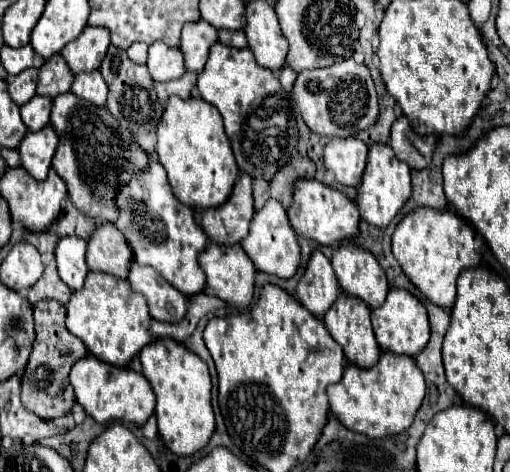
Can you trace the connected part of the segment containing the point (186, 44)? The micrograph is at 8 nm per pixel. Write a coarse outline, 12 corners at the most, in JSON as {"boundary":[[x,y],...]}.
{"boundary":[[205,20],[181,34],[187,72],[201,72],[217,30]]}

